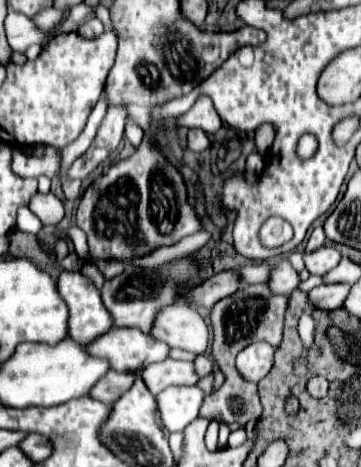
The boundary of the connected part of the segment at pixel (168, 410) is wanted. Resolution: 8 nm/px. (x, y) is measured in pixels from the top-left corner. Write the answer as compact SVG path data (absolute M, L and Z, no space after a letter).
M169 387L157 395L159 417L169 431L183 431L199 413L203 403L201 387Z

